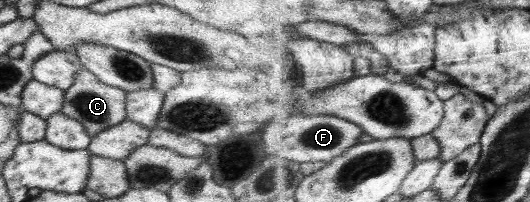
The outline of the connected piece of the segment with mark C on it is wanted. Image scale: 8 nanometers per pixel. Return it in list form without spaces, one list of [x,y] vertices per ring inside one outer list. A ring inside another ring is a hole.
[[[81,68],[75,72],[75,80],[64,91],[65,100],[61,106],[61,113],[81,122],[85,131],[93,138],[99,130],[113,127],[126,119],[126,108],[124,100],[127,92],[121,88],[113,87],[99,81],[96,75],[89,70]]]

